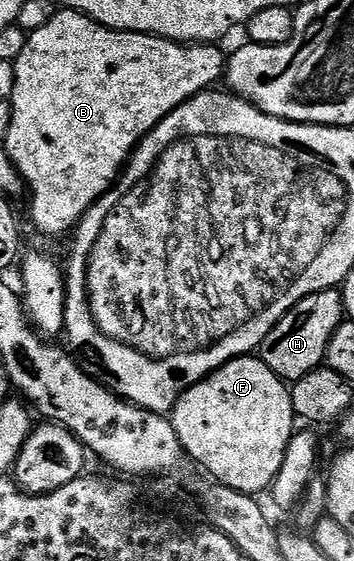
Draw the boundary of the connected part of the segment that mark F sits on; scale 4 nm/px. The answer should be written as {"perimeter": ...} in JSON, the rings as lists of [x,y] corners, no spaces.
{"perimeter":[[[242,357],[240,359],[232,359],[230,363],[225,363],[213,374],[209,375],[205,379],[200,379],[192,387],[187,388],[180,397],[177,398],[177,403],[173,406],[171,412],[171,422],[175,433],[179,437],[179,441],[183,445],[185,454],[189,456],[190,460],[194,464],[197,463],[202,467],[205,472],[208,473],[216,482],[227,485],[231,489],[235,489],[239,493],[244,495],[251,495],[254,497],[260,496],[260,491],[263,493],[268,492],[273,482],[276,479],[276,475],[280,471],[280,465],[283,463],[284,454],[287,453],[288,443],[291,441],[295,426],[295,416],[293,414],[293,397],[290,388],[287,386],[286,380],[279,378],[266,363],[264,363],[259,357]]]}

